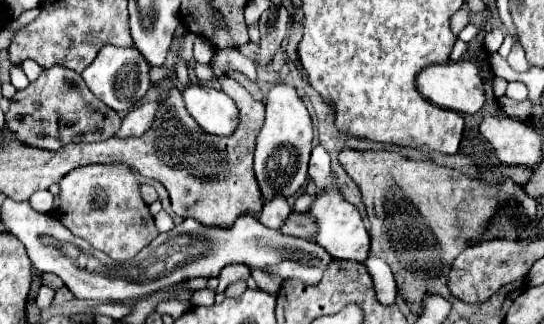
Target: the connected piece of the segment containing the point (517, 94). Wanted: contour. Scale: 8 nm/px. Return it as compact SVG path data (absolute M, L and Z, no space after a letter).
M516 81L516 83L508 83L506 95L508 95L510 99L514 99L514 101L524 101L524 99L528 97L528 87L526 87L524 83L520 83L520 81Z

